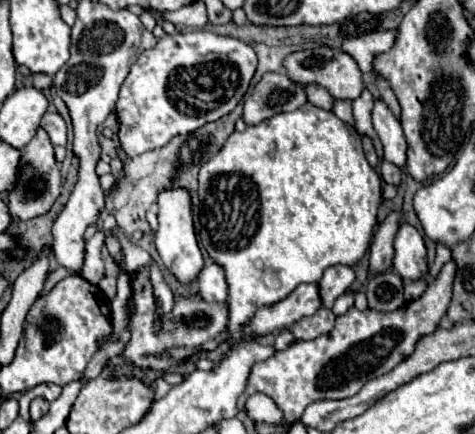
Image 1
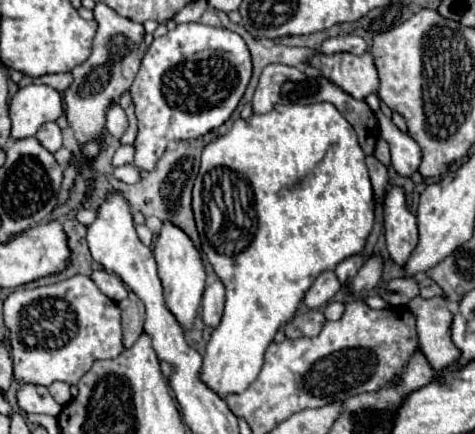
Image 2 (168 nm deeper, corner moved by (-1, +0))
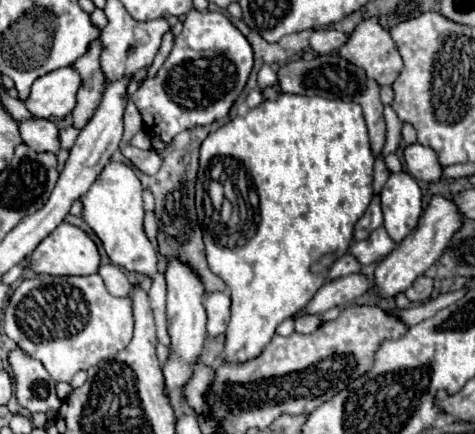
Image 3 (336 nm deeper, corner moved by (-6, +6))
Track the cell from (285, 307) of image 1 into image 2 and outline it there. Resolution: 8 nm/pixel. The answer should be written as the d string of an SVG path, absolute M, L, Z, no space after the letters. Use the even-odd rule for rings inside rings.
M327 270L327 272L319 274L319 278L313 282L309 292L305 294L303 302L307 308L319 308L319 306L327 304L339 290L341 290L339 278L335 276L333 270Z

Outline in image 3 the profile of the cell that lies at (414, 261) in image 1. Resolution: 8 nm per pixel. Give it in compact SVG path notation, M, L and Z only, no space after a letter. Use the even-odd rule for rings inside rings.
M408 172L390 174L382 192L384 228L388 236L400 244L418 224L422 214L422 192Z

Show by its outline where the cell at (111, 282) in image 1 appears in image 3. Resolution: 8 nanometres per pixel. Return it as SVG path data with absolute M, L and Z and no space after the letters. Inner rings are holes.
M114 264L100 266L98 274L102 276L102 280L104 280L104 284L112 296L128 296L130 294L132 284L128 282L126 274L118 266L114 266Z

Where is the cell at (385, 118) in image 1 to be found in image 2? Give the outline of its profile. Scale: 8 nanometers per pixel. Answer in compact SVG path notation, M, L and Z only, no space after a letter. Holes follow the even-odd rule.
M377 112L375 116L379 120L379 130L381 130L379 136L389 142L393 168L403 178L411 178L419 170L419 164L421 164L421 150L417 142L409 134L401 134L397 126L383 112Z

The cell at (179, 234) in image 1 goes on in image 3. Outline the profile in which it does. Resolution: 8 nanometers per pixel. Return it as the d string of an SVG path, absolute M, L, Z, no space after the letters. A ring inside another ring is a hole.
M170 258L166 272L168 286L168 334L170 334L170 358L162 366L166 380L166 394L172 390L182 390L182 386L192 376L192 366L202 352L202 342L206 338L206 310L204 310L204 282L194 272L194 268L178 258Z

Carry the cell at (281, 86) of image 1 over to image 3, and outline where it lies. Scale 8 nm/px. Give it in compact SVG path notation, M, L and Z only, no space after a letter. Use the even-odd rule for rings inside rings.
M326 54L326 56L316 56L316 60L306 62L306 60L294 60L288 62L286 66L280 66L276 70L278 82L274 86L266 86L262 90L266 100L274 100L276 96L288 92L288 94L300 94L300 96L322 96L322 98L340 98L340 100L352 100L362 106L362 114L366 118L368 134L370 134L370 146L374 156L378 156L384 148L386 140L386 124L382 116L382 102L380 102L380 86L374 80L368 80L366 74L352 66L350 62L342 60L338 54Z

